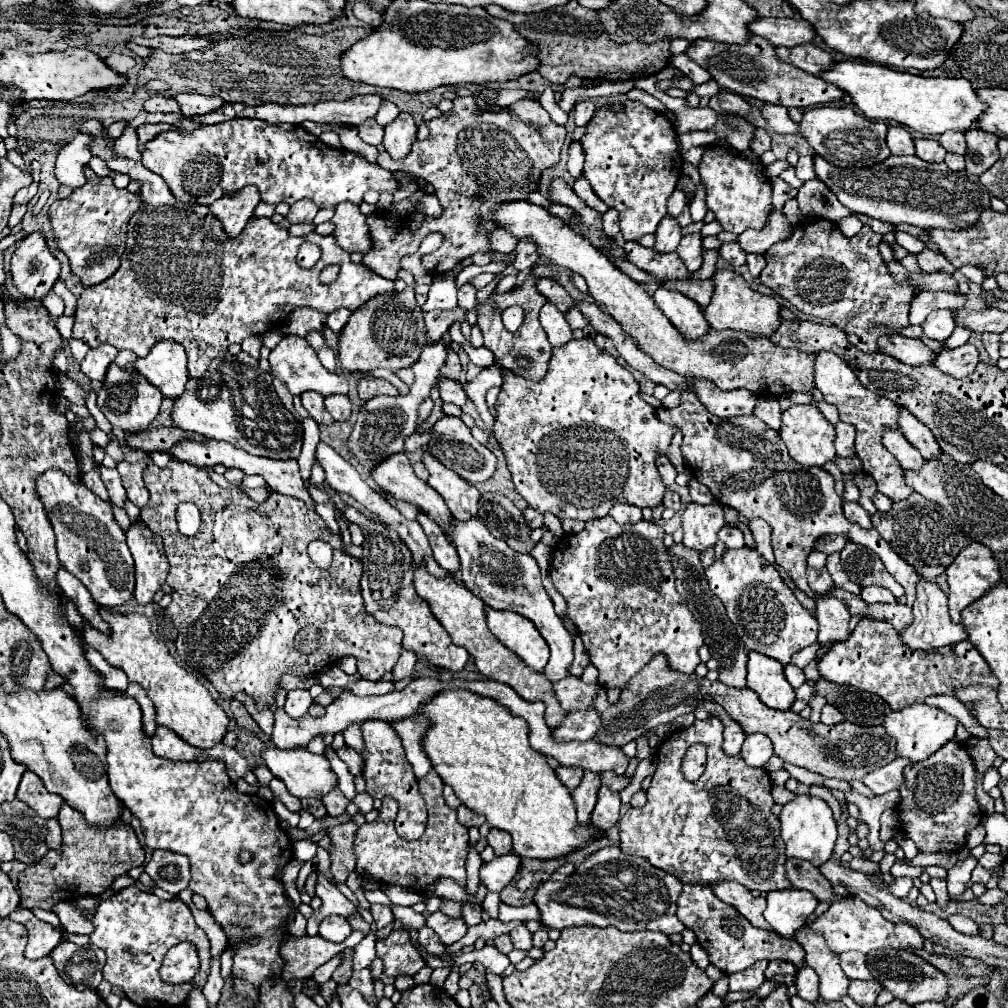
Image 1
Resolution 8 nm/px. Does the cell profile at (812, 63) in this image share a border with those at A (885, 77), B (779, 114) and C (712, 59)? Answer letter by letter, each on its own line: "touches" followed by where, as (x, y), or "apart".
A: touches (828, 69)
B: apart
C: touches (793, 64)

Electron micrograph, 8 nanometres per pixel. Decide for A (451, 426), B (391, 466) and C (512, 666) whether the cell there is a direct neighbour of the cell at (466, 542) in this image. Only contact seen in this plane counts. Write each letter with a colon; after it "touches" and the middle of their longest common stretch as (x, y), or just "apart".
A: apart
B: touches (448, 525)
C: touches (469, 590)

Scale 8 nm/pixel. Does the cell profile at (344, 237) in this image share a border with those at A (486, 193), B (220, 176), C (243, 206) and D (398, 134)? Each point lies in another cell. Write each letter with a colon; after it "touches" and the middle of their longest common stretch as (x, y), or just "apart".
A: touches (369, 235)
B: touches (349, 201)
C: apart
D: apart

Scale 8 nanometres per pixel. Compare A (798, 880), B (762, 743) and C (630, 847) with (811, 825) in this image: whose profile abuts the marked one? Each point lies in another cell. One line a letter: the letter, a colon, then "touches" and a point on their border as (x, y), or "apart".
A: touches (804, 859)
B: apart
C: touches (781, 836)

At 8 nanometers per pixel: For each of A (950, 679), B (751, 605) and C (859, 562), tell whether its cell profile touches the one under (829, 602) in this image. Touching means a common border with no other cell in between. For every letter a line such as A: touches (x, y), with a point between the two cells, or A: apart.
A: touches (844, 639)
B: touches (817, 630)
C: apart

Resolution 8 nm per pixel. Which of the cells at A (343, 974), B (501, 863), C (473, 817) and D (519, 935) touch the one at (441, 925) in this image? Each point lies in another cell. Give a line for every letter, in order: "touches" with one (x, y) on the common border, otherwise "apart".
A: apart
B: apart
C: apart
D: apart

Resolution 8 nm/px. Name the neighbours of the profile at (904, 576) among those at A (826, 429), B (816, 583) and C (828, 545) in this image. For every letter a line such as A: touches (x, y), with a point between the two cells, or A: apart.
A: touches (794, 459)
B: touches (808, 583)
C: touches (829, 534)

